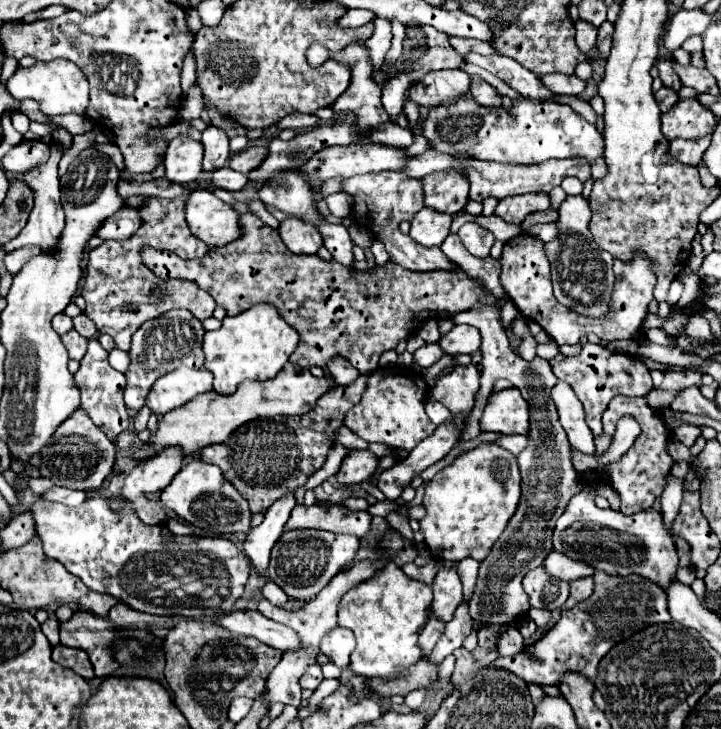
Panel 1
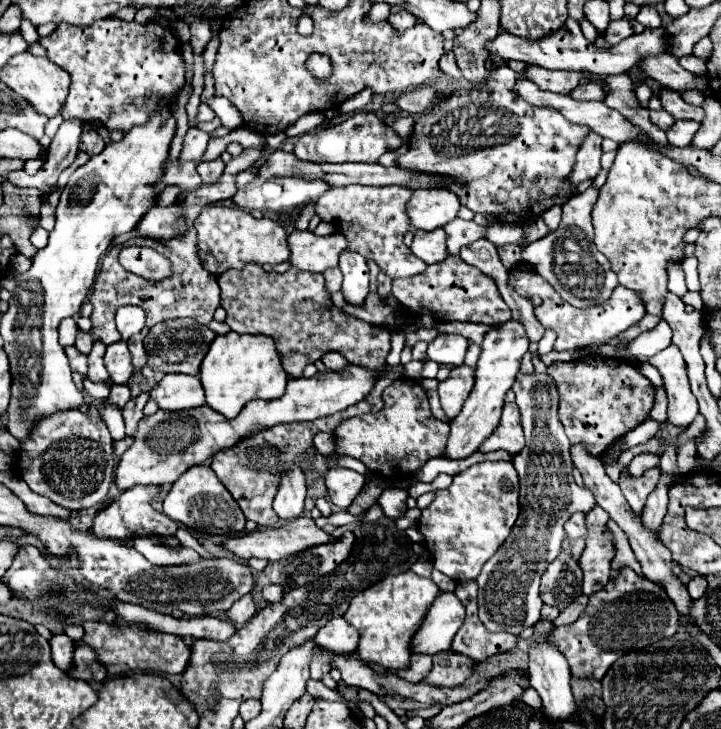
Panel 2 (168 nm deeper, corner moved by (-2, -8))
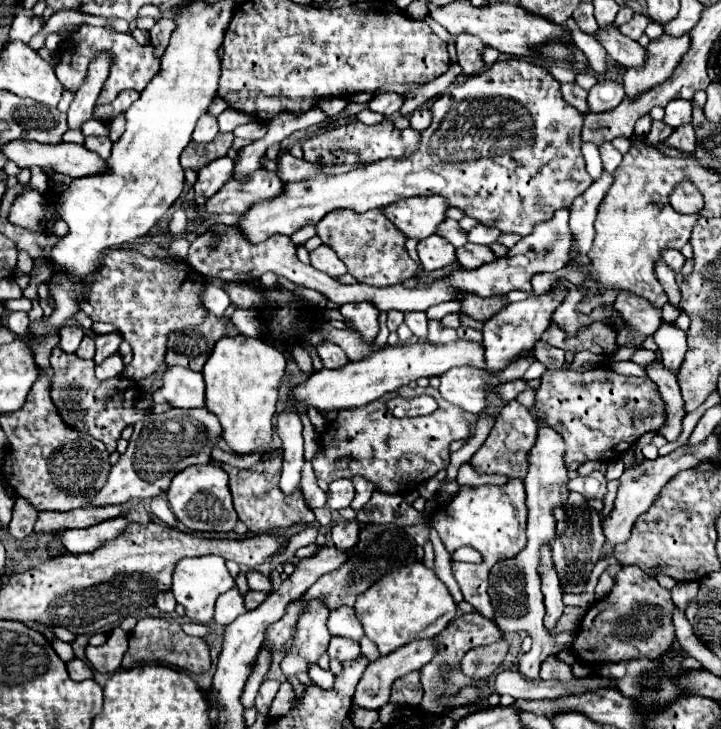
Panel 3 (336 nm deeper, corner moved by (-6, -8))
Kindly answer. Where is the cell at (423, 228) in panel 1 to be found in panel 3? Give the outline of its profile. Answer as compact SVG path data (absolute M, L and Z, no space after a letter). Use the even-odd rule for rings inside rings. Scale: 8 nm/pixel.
M437 234L419 240L417 254L419 254L419 260L421 260L421 264L423 264L423 268L427 272L445 268L447 264L455 262L455 248L453 248L453 244L449 244L445 238L441 238Z

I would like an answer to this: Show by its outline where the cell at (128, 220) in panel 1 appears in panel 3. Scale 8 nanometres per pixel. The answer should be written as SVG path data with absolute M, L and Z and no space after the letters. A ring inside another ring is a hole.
M259 168L259 172L251 174L251 180L239 182L235 176L227 180L227 184L211 196L205 210L207 214L243 214L257 200L275 198L283 190L283 182L277 174Z

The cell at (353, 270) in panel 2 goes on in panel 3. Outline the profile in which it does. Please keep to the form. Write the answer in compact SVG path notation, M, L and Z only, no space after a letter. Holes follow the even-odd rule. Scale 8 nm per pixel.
M343 304L339 308L343 314L343 322L349 330L359 332L363 342L373 342L379 334L379 310L373 304Z

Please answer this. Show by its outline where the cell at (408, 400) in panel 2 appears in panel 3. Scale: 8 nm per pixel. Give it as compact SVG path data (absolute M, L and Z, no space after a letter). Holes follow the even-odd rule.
M417 386L416 388L399 388L393 393L387 393L381 396L379 400L363 406L363 408L349 408L347 412L339 412L337 418L333 422L327 424L327 430L321 434L321 448L323 448L323 456L319 456L319 450L313 458L313 470L315 476L319 480L325 480L327 484L339 478L347 478L353 480L355 476L363 476L365 480L375 484L377 492L385 492L385 494L407 494L411 490L415 490L419 484L423 484L425 480L429 480L433 474L437 474L439 470L445 470L449 466L449 444L453 440L465 440L471 436L469 432L469 424L477 422L475 414L463 412L461 408L455 408L455 404L447 404L447 400L441 398L439 390L431 386L425 388ZM424 393L434 397L439 402L439 410L433 412L427 418L395 418L389 410L387 410L387 402L391 397L400 395L404 398L417 397ZM335 458L349 458L351 464L347 470L337 470L333 466Z

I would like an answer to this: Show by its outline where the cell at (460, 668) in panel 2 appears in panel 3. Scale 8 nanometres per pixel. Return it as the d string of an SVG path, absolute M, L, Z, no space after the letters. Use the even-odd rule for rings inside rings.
M503 638L495 644L473 648L463 656L461 672L471 678L489 678L503 664L507 652L509 652L509 646Z

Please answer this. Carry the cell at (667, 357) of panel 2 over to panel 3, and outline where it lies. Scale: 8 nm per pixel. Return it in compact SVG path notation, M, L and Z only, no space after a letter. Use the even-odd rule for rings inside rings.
M661 322L659 330L653 334L653 340L655 344L659 346L659 352L661 352L661 358L663 358L663 364L673 372L677 374L681 362L683 362L683 356L687 352L687 342L685 342L685 332L679 330L675 326L675 322Z

